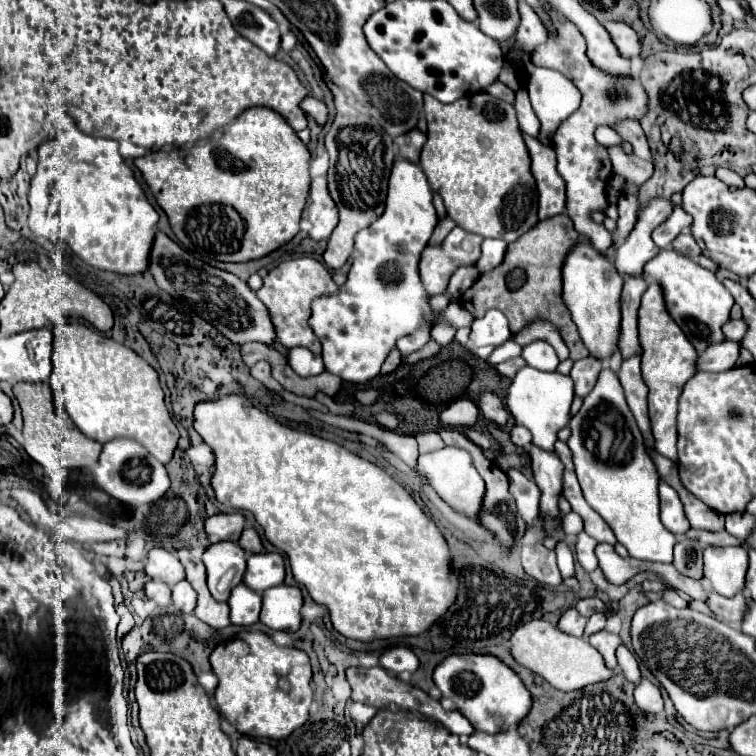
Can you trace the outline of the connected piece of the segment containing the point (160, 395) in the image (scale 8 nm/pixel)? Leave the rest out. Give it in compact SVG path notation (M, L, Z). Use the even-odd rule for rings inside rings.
M61 324L55 328L51 386L63 394L67 414L73 418L73 422L85 436L101 444L113 438L131 438L143 444L149 450L149 454L153 454L161 464L167 464L173 458L173 450L177 448L177 440L179 440L179 430L165 406L165 392L159 384L159 376L131 348L83 324Z

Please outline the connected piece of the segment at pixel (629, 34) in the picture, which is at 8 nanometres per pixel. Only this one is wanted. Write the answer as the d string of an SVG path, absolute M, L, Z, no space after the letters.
M603 22L603 28L609 32L609 36L611 36L613 44L617 46L617 50L621 52L621 56L625 56L625 58L639 56L641 44L631 26L627 26L623 22Z

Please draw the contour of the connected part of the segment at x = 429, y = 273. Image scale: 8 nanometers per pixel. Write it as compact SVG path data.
M455 226L441 246L427 246L419 260L419 276L427 296L445 292L451 274L461 264L475 264L481 256L483 238Z

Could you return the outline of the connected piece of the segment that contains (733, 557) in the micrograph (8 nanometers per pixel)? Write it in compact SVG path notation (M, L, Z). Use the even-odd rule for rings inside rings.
M705 548L705 578L721 596L735 596L745 588L747 552L733 548Z

